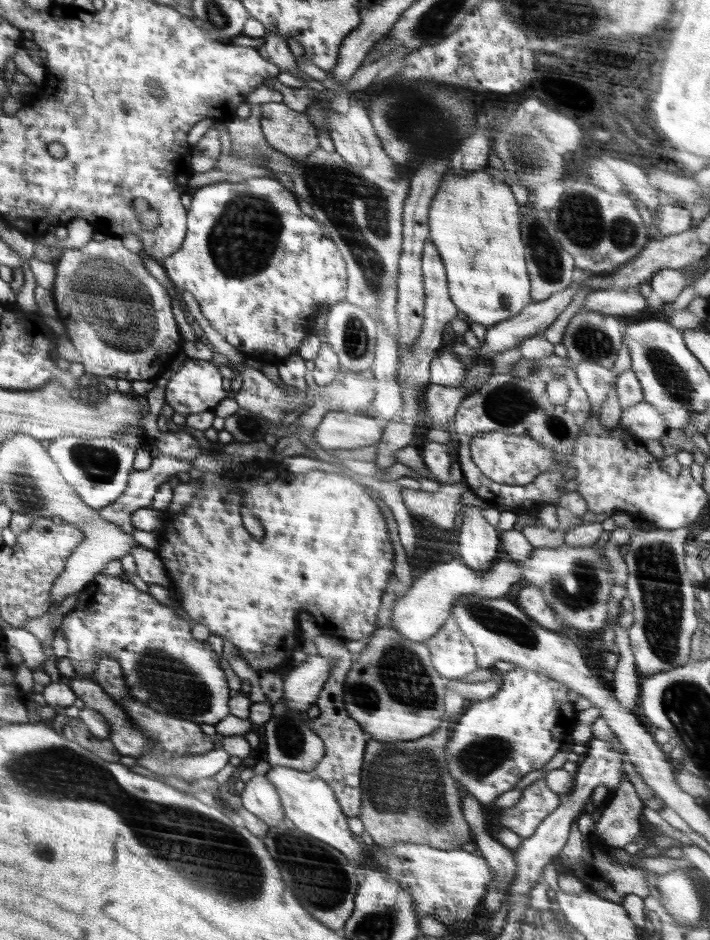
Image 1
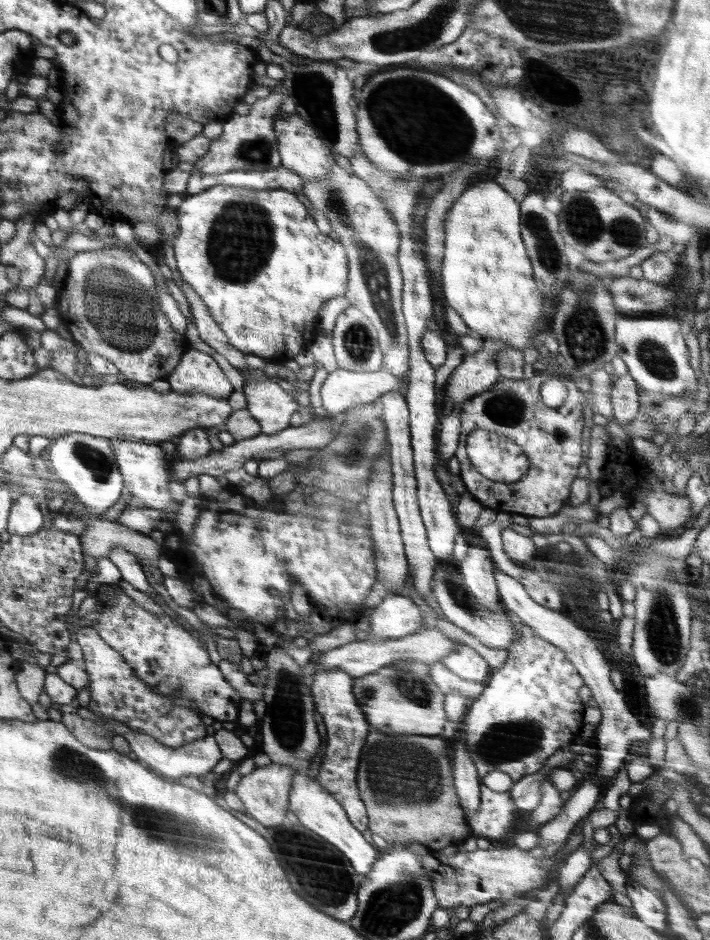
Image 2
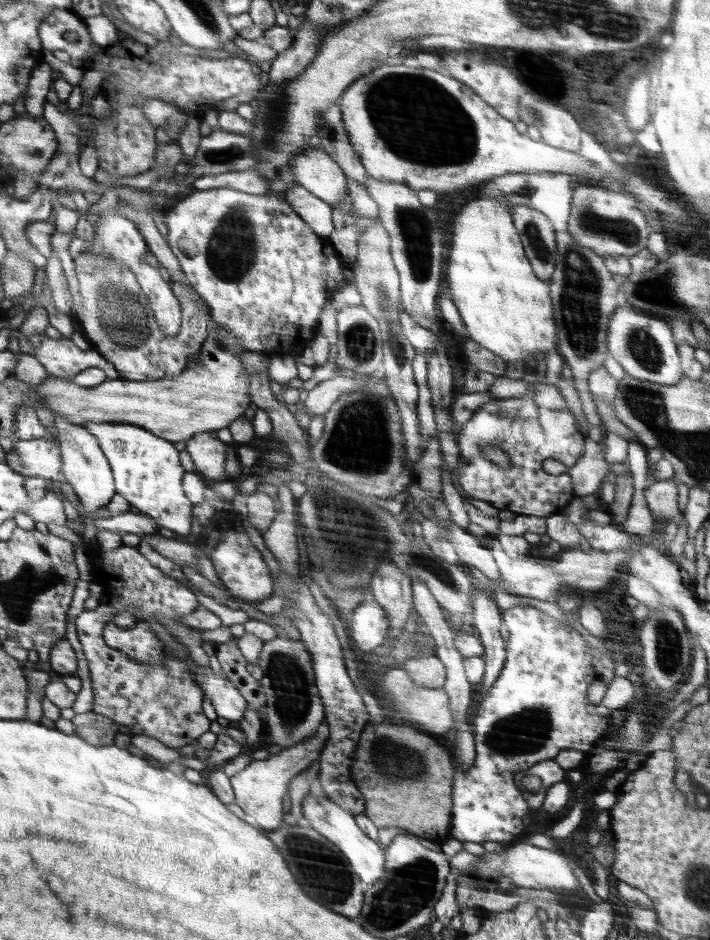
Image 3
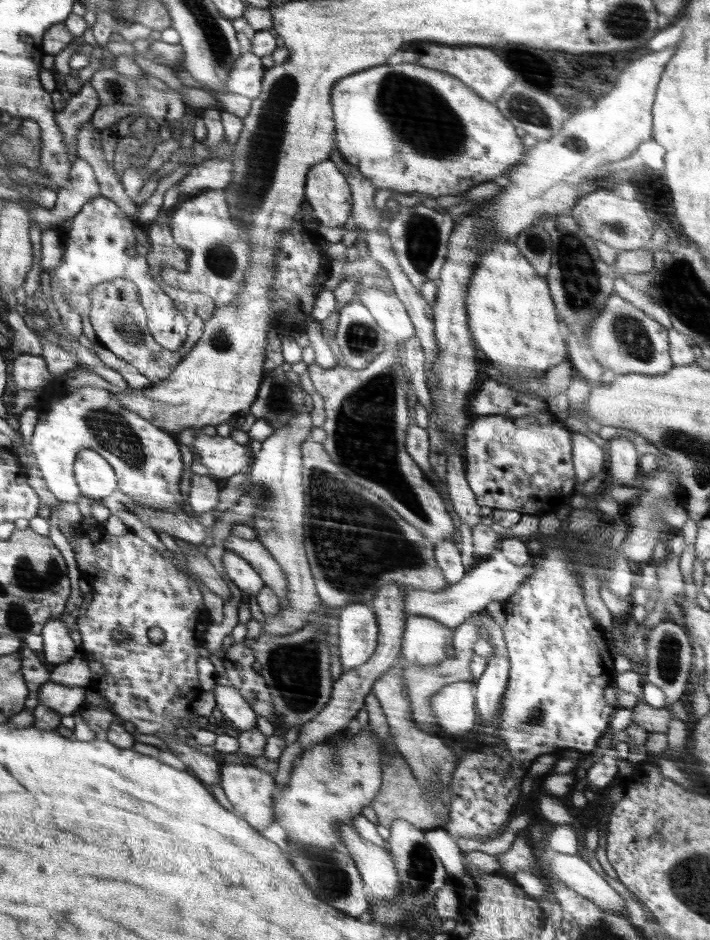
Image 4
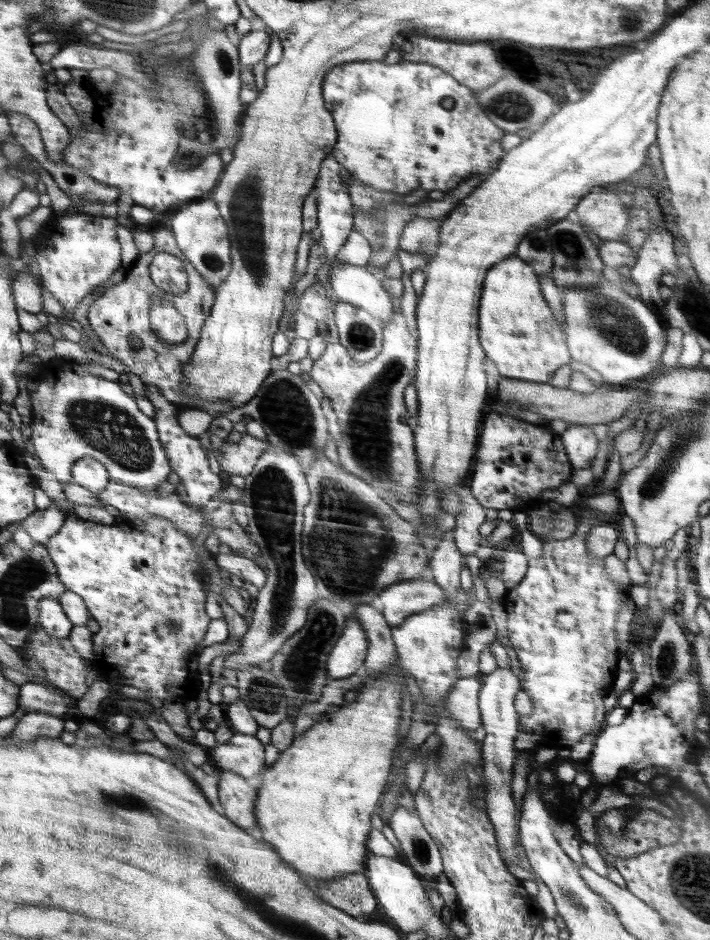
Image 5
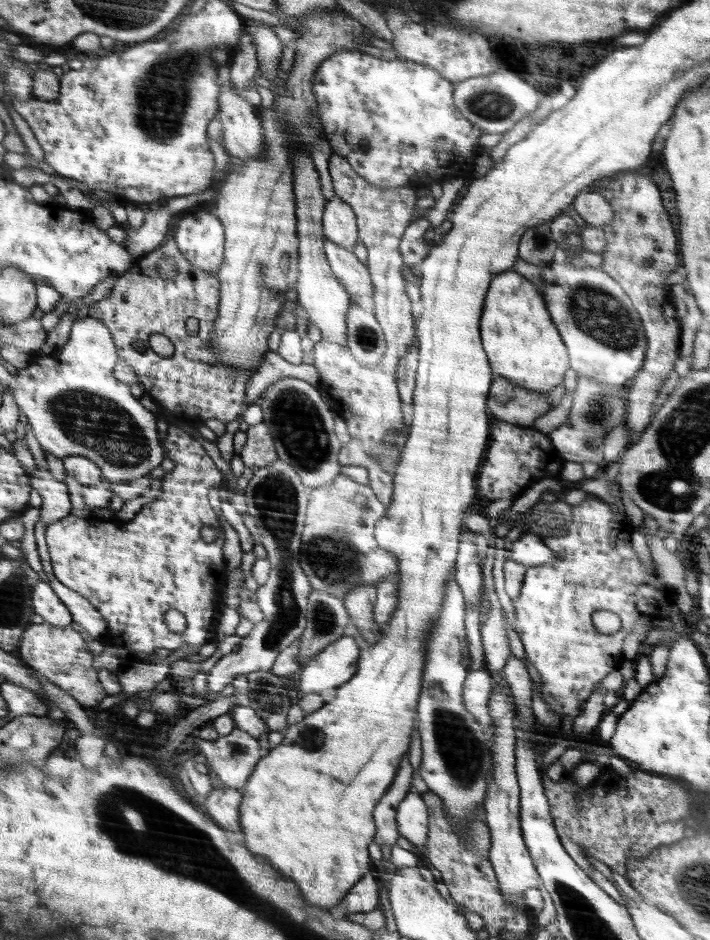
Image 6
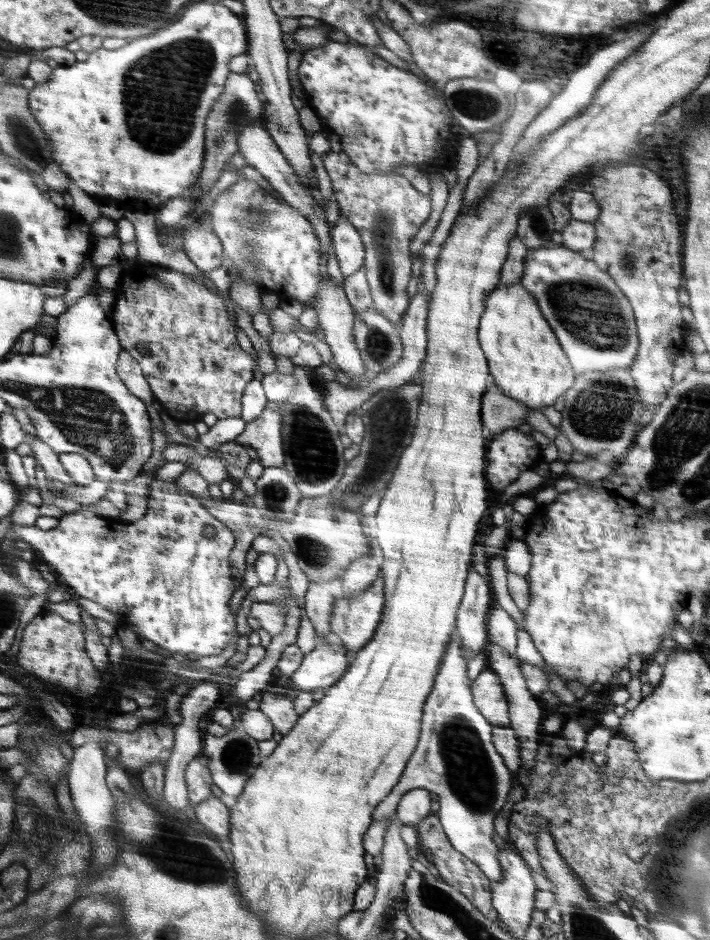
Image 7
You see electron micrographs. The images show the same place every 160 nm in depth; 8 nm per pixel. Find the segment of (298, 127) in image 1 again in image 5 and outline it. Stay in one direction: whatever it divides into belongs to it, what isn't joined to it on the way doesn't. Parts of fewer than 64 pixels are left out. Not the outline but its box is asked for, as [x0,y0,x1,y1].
[314,154,354,264]

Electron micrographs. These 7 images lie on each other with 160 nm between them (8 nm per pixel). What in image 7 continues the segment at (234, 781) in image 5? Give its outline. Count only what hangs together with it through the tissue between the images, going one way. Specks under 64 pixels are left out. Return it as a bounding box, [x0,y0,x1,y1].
[195,794,232,843]

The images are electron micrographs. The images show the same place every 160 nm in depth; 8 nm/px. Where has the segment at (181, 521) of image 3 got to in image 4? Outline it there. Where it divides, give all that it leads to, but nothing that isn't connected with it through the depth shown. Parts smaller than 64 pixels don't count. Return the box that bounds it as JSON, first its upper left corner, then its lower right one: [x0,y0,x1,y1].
[30,386,184,511]

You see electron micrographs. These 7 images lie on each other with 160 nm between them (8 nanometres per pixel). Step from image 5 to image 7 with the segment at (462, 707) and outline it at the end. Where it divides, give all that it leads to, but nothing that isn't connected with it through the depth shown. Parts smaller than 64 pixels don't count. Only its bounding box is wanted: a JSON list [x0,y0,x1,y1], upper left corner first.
[471,668,511,727]

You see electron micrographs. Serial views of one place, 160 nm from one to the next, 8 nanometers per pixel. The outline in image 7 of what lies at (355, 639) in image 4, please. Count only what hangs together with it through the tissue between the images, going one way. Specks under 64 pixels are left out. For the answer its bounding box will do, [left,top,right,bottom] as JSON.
[290,644,349,692]

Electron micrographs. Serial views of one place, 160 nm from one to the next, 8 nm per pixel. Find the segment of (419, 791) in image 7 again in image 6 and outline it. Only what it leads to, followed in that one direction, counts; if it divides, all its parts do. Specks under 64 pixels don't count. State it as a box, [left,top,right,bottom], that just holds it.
[396,789,430,863]

